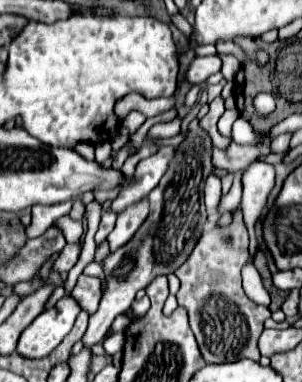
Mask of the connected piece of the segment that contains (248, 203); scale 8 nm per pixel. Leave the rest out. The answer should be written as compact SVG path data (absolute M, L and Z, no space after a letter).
M253 161L243 175L243 199L241 199L241 211L249 231L249 252L252 259L256 255L259 243L259 239L255 237L255 227L263 219L263 211L267 207L267 199L273 187L275 187L273 165Z

